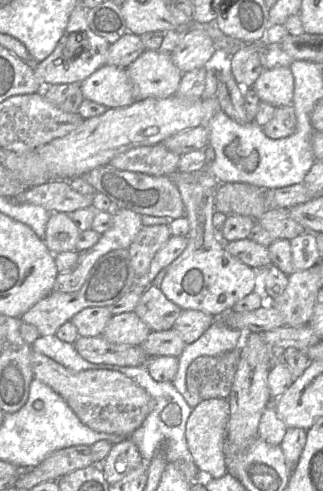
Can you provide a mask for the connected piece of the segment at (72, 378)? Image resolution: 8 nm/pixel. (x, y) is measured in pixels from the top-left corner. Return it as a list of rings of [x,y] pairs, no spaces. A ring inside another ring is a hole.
[[[33,351],[34,378],[58,393],[79,420],[96,432],[130,436],[154,408],[154,399],[135,381],[112,370],[72,371],[48,356]]]

